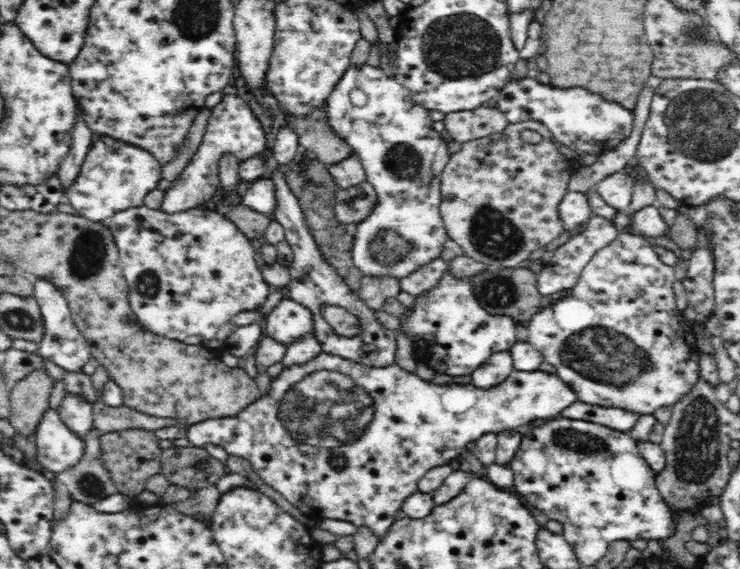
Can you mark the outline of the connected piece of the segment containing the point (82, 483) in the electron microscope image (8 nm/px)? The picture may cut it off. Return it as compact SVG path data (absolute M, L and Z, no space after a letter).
M93 427L83 439L85 452L80 463L56 475L56 481L66 486L73 501L83 502L89 506L118 493L108 469L102 463L99 440L101 434L100 430Z

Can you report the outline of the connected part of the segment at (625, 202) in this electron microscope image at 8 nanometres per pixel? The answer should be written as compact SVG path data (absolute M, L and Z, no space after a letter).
M615 172L601 180L594 190L608 206L625 212L633 197L633 179L626 172Z

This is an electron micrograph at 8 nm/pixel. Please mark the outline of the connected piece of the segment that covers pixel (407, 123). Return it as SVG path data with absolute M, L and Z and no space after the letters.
M362 64L350 66L339 78L338 84L327 99L329 127L343 138L360 159L365 170L366 182L375 190L377 203L362 222L357 223L352 258L355 267L366 276L391 276L406 278L416 268L426 266L450 244L441 217L441 174L451 154L444 138L432 127L434 121L426 108L411 98L391 73L382 68Z

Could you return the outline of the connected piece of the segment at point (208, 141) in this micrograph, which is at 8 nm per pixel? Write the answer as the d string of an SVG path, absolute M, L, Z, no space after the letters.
M228 94L224 96L224 100L211 109L208 130L204 133L204 140L200 143L200 148L193 154L192 160L189 160L182 174L164 192L159 212L168 215L182 213L208 202L216 194L218 185L221 184L219 174L222 156L231 156L235 160L246 160L262 152L263 147L266 146L268 131L265 126L260 126L260 120L256 120L254 116L256 112L248 108L246 101L245 98L236 98Z

